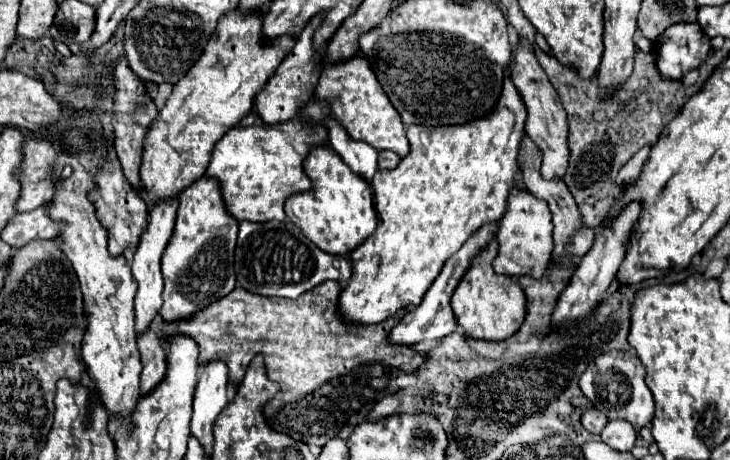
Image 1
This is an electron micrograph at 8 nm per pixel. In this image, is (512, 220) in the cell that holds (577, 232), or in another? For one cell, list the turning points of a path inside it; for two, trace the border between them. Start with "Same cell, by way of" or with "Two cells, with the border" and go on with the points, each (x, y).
Two cells, with the border (523, 187), (537, 197), (537, 199), (547, 202), (551, 210), (554, 227), (553, 257)

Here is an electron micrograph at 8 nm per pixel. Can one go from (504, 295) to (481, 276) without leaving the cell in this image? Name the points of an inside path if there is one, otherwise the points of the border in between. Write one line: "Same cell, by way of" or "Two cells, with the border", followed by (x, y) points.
Same cell, by way of (486, 295)

